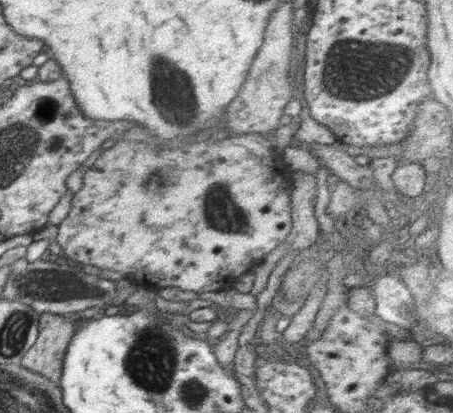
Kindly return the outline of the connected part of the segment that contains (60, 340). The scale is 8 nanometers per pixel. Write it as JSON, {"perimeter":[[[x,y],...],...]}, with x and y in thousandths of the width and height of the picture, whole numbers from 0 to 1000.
{"perimeter":[[[97,755],[84,775],[77,833],[51,860],[44,881],[86,901],[113,925],[132,920],[139,867],[168,792],[130,760]]]}

